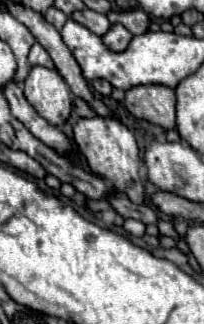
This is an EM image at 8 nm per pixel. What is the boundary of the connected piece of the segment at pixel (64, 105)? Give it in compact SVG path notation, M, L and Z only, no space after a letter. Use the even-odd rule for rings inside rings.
M31 67L25 79L25 97L51 125L63 125L71 113L71 91L57 69Z

